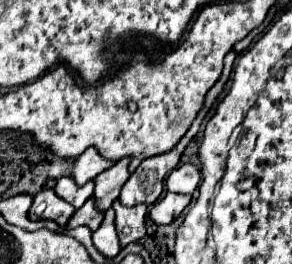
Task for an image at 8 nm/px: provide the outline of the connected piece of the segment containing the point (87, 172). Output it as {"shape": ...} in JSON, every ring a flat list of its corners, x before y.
{"shape":[[88,148,84,154,80,154,80,156,76,158,70,176,74,178,74,182,76,182,78,186,84,186,88,180,96,178,102,170,110,168,112,164,114,164,114,162,104,160,104,158,96,152,96,148]]}

